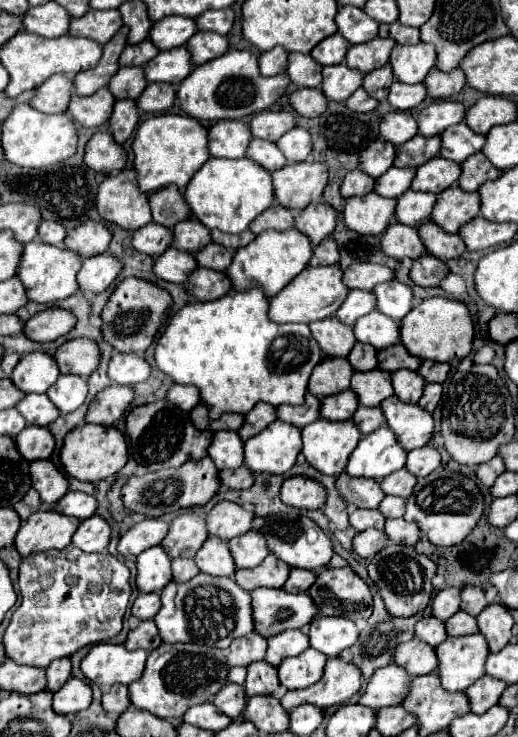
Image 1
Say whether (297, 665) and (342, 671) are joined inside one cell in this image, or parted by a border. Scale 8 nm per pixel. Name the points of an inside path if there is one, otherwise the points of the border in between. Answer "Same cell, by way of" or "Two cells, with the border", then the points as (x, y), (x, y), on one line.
Two cells, with the border (289, 691), (307, 688), (308, 686), (311, 686), (312, 684), (318, 682), (318, 680), (320, 680), (320, 678), (322, 677), (328, 658)

